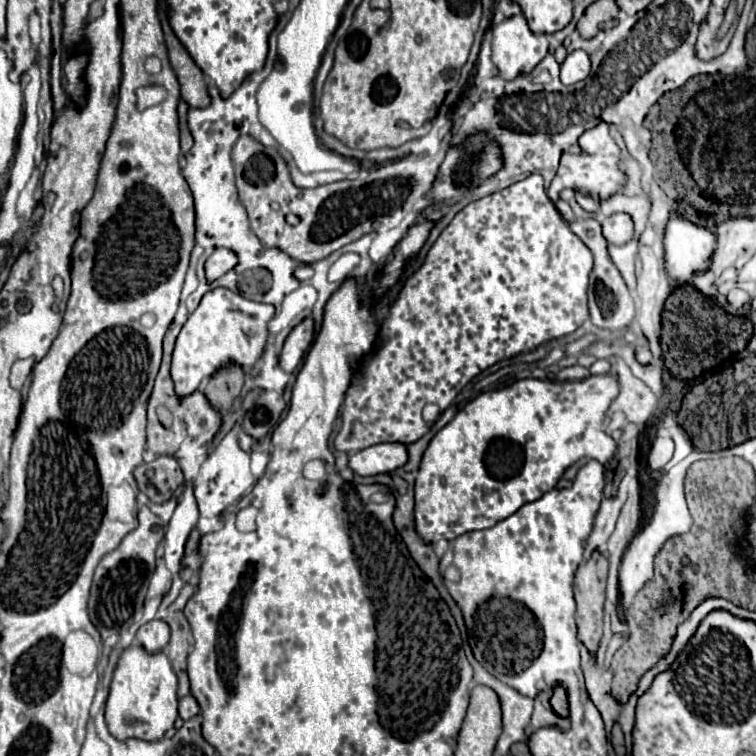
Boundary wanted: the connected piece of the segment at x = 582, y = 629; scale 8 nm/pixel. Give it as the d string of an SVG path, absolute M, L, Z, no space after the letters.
M597 549L591 559L581 563L575 571L573 591L577 601L577 629L585 647L595 653L603 633L603 601L609 561Z

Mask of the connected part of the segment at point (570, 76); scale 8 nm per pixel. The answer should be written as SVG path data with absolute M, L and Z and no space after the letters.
M577 49L567 55L565 63L561 65L561 81L565 85L575 85L591 74L589 55L583 49Z

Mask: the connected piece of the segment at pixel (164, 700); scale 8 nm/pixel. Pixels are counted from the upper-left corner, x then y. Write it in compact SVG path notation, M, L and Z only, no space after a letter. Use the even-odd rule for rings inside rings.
M131 645L123 649L119 655L117 667L113 671L109 697L105 705L105 721L109 727L109 733L115 739L145 739L155 741L161 739L167 729L173 727L177 719L177 677L171 669L171 663L163 651L149 653L141 645ZM125 719L137 719L141 725L129 727Z

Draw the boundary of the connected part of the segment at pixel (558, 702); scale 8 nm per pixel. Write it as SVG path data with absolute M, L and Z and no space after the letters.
M555 687L555 693L551 697L551 707L559 717L569 715L569 705L567 705L567 693L563 687Z

